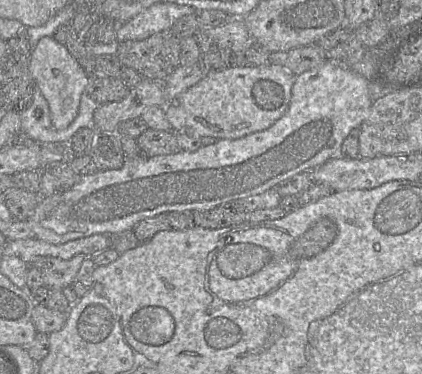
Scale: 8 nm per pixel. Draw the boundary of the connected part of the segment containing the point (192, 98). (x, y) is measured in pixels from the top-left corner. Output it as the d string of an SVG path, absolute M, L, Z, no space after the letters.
M274 64L233 66L206 71L203 78L165 105L174 133L195 131L202 137L239 139L271 127L287 111L295 75Z

